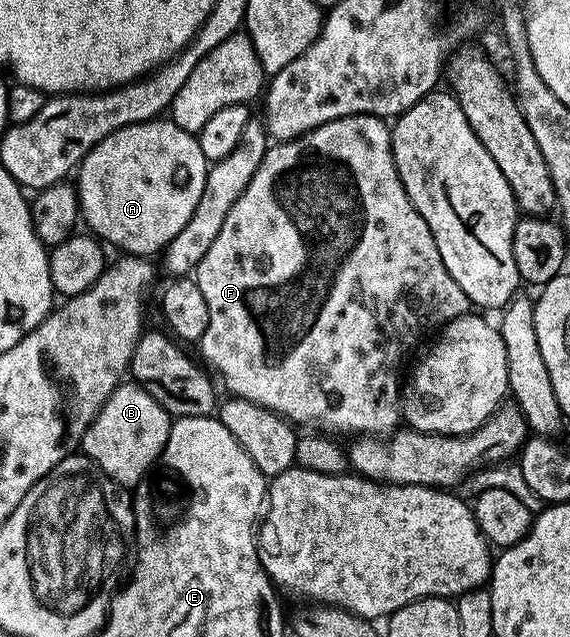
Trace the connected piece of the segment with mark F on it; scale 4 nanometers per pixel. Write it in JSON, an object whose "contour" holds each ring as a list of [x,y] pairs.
{"contour":[[[343,116],[337,120],[326,122],[314,130],[310,130],[298,140],[281,140],[273,143],[269,147],[266,158],[262,158],[262,166],[258,166],[258,170],[254,170],[254,178],[250,178],[250,186],[246,186],[246,190],[242,190],[242,198],[238,198],[234,202],[234,206],[230,207],[230,212],[226,216],[222,230],[219,231],[218,236],[210,246],[210,251],[206,253],[206,258],[202,258],[202,262],[196,267],[194,279],[198,290],[202,290],[202,295],[206,297],[206,310],[210,310],[210,322],[206,326],[206,334],[202,334],[202,338],[198,341],[198,348],[200,348],[200,354],[205,360],[203,360],[203,363],[215,373],[218,380],[218,375],[220,375],[221,381],[219,380],[219,383],[222,385],[222,388],[222,383],[224,383],[225,390],[233,397],[249,400],[258,406],[268,408],[271,412],[276,412],[278,415],[283,416],[285,420],[293,425],[301,426],[300,424],[305,424],[305,429],[319,430],[324,434],[356,432],[352,434],[355,434],[357,437],[378,436],[384,438],[397,431],[402,424],[402,372],[400,376],[400,367],[403,366],[404,359],[408,356],[408,351],[427,334],[428,328],[434,327],[433,329],[439,330],[448,321],[459,316],[469,315],[470,312],[470,303],[466,294],[462,292],[458,283],[454,282],[454,278],[450,276],[446,266],[443,265],[442,257],[438,252],[437,243],[434,242],[434,235],[431,234],[430,227],[426,224],[425,218],[422,218],[422,215],[418,214],[418,210],[411,205],[410,198],[402,186],[402,178],[398,178],[398,170],[394,166],[394,154],[392,153],[392,134],[389,125],[379,116]]]}

